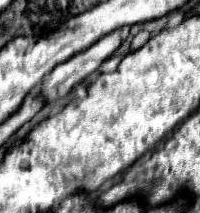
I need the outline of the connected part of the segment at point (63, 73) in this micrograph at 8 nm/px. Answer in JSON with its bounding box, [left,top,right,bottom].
[42,30,122,102]

